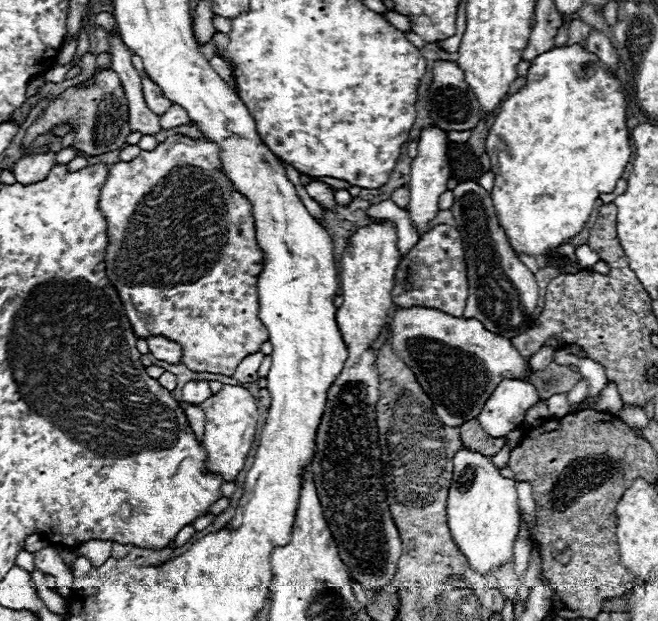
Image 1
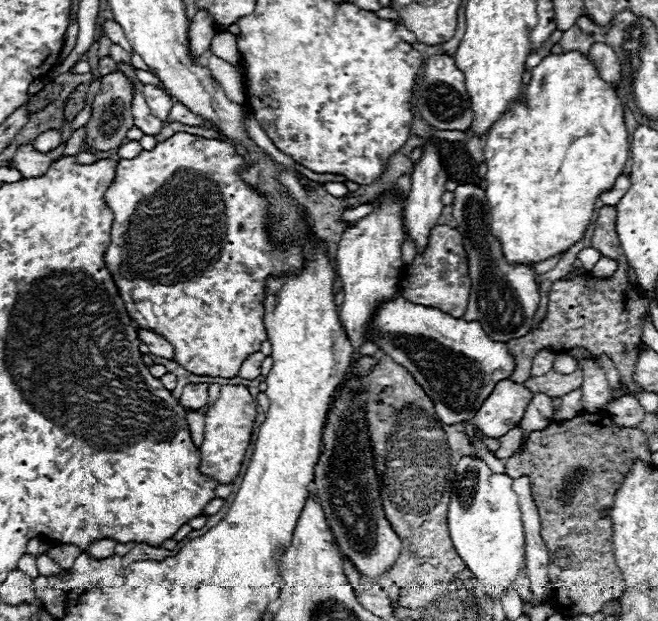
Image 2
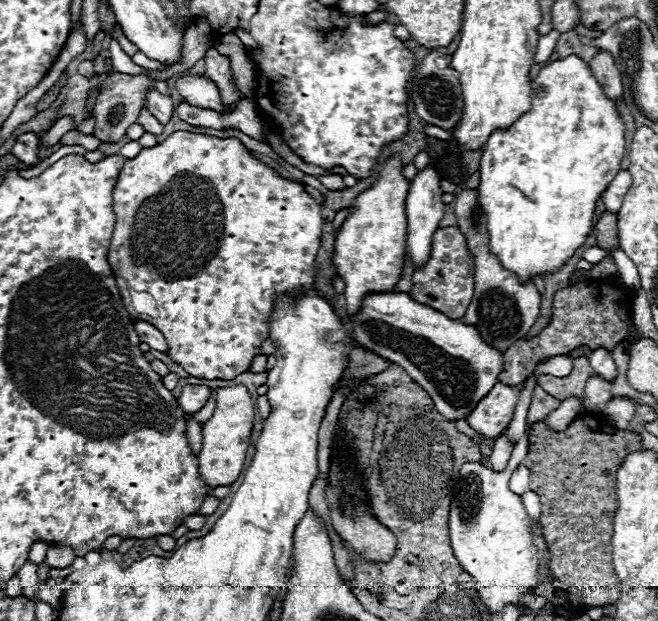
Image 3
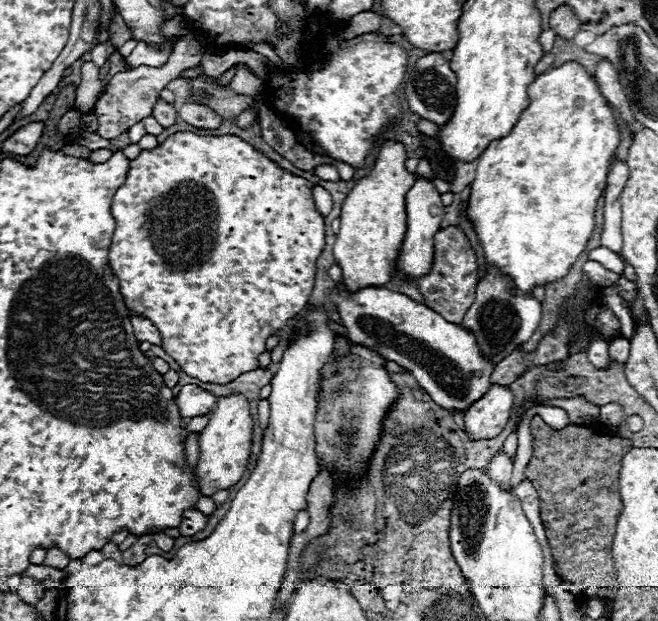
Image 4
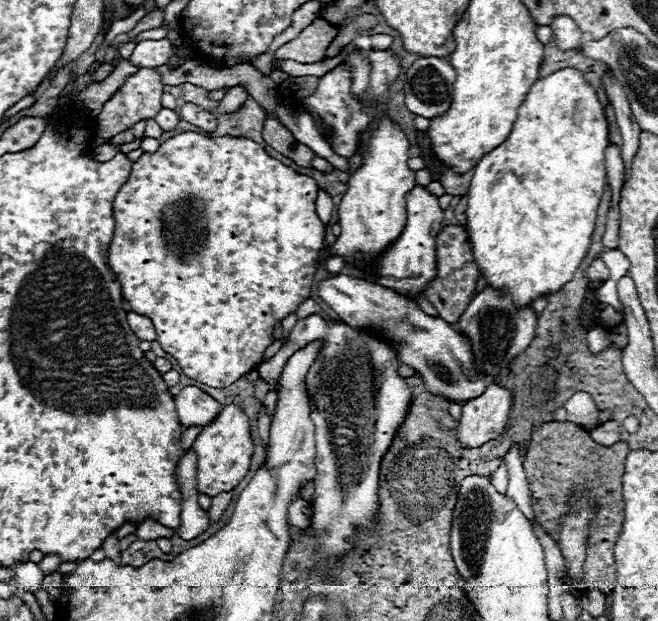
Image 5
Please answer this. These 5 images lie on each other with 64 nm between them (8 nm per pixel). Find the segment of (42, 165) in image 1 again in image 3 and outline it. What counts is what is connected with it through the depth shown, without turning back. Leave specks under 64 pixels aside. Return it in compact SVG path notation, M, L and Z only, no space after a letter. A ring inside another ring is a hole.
M22 134L22 136L16 140L16 144L14 144L14 148L12 148L12 154L14 154L22 164L34 168L34 166L40 162L40 158L38 158L38 136L36 136L36 134Z

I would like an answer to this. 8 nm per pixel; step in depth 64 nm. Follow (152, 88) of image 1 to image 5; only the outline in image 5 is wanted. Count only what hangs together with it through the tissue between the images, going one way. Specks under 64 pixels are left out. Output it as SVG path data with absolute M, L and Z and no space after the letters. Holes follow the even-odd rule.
M162 108L162 110L154 116L154 120L158 122L158 126L162 126L162 130L174 130L174 128L176 128L176 124L180 122L180 116L178 116L178 112L176 112L176 110Z

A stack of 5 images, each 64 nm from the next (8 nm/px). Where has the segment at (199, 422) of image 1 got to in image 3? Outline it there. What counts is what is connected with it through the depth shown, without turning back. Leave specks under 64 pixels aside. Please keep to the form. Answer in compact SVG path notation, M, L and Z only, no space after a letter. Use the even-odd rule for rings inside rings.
M192 416L188 418L188 442L190 442L192 452L198 454L202 448L202 426Z

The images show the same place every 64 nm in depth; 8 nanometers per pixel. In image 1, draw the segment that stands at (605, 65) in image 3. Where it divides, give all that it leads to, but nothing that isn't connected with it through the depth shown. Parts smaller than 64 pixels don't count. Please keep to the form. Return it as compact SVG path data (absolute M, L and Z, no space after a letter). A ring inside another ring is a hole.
M592 28L590 34L588 34L588 38L586 38L586 48L588 48L590 52L598 54L598 58L600 58L606 66L610 66L612 70L616 70L618 54L616 54L616 48L612 46L612 42L610 42L608 36L604 36L602 32L598 32L596 28Z

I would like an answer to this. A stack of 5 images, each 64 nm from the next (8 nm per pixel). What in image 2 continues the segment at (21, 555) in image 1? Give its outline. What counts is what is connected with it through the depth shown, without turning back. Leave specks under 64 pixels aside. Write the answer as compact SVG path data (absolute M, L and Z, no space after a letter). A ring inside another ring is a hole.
M22 554L18 560L18 570L22 570L24 574L30 574L30 580L38 578L38 570L36 570L36 558L32 554Z

